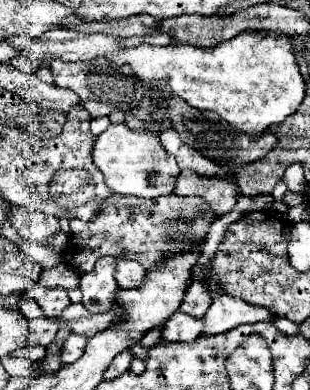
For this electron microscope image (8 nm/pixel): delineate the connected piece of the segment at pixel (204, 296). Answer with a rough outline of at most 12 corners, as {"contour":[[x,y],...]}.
{"contour":[[201,281],[189,285],[179,309],[191,317],[203,317],[211,295]]}

